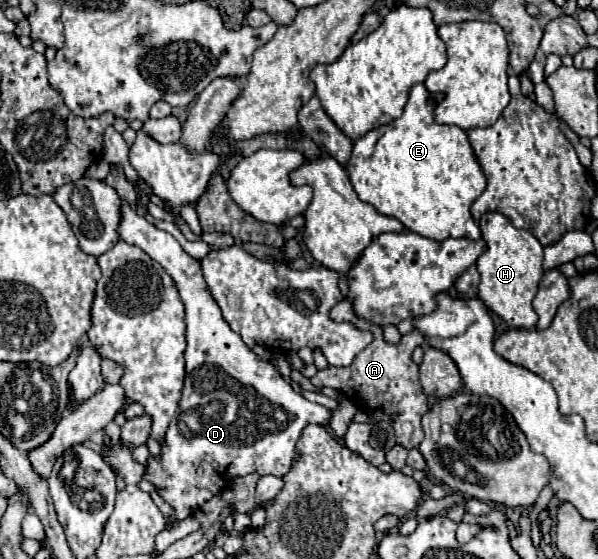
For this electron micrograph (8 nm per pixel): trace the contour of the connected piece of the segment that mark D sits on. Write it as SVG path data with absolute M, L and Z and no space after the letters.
M126 202L122 204L120 238L128 244L142 248L152 260L162 264L162 268L176 282L180 298L186 306L186 380L178 404L178 414L174 414L168 424L160 454L148 456L148 462L144 464L144 480L152 482L160 498L174 510L174 522L166 522L166 530L174 530L204 502L228 490L228 484L240 476L258 472L260 476L272 474L276 478L284 478L290 472L294 458L298 456L296 442L300 440L302 430L310 424L328 426L332 420L332 410L322 404L308 402L306 398L296 394L270 362L260 360L248 346L244 346L242 338L230 330L220 314L220 308L208 294L196 258L188 256L172 234L156 228L146 218L138 216Z

